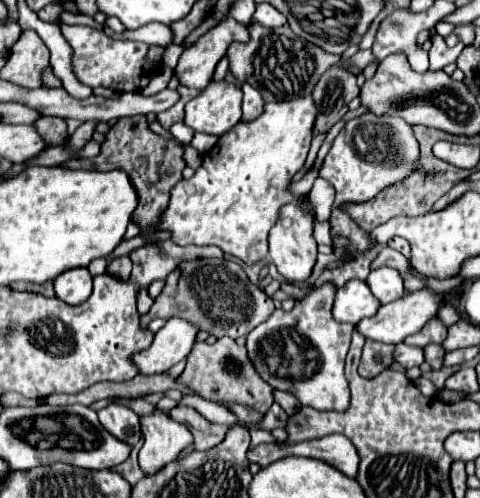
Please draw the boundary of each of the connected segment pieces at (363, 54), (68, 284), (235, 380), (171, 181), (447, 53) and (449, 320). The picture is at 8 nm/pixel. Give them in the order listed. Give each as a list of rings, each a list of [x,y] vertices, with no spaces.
[[[361,50],[361,52],[357,52],[349,62],[345,62],[345,68],[351,66],[351,64],[355,64],[355,66],[359,66],[359,68],[365,68],[367,64],[379,64],[379,60],[373,56],[371,50]]]
[[[87,268],[67,270],[55,278],[55,296],[71,306],[83,304],[91,294],[91,274]]]
[[[221,338],[215,344],[197,342],[193,346],[191,354],[187,356],[187,368],[179,376],[179,380],[183,384],[187,384],[189,388],[193,388],[205,400],[211,400],[211,402],[231,400],[231,402],[245,404],[253,410],[259,410],[261,414],[265,414],[271,408],[271,404],[275,402],[275,398],[273,398],[275,388],[271,384],[267,384],[265,380],[261,380],[261,376],[257,374],[255,366],[251,364],[251,360],[247,356],[247,348],[237,346],[237,342],[233,338]]]
[[[131,116],[131,118],[119,118],[119,122],[109,130],[105,142],[101,144],[99,156],[69,160],[63,166],[73,170],[81,170],[81,168],[125,170],[139,194],[139,206],[133,212],[133,220],[141,226],[141,230],[153,232],[153,226],[157,226],[157,218],[161,216],[161,210],[165,210],[165,206],[169,204],[169,192],[177,184],[177,180],[183,178],[181,172],[187,164],[183,160],[183,146],[175,138],[169,140],[151,132],[145,116]]]
[[[435,36],[433,38],[433,46],[429,50],[429,60],[431,60],[431,68],[429,70],[443,70],[447,64],[457,60],[461,50],[463,50],[463,46],[449,48],[441,36]]]
[[[447,304],[441,306],[441,314],[439,314],[441,322],[445,322],[445,326],[453,326],[455,322],[461,320],[461,314],[455,310],[455,308],[449,308]]]

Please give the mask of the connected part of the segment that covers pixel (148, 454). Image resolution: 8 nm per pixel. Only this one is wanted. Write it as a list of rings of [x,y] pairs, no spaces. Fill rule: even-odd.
[[[159,408],[147,416],[141,416],[141,432],[143,446],[139,450],[139,464],[145,474],[155,474],[193,442],[187,426],[171,420]]]

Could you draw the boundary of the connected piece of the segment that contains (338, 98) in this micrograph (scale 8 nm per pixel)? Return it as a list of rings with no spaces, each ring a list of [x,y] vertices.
[[[329,68],[313,90],[313,100],[317,106],[313,136],[329,132],[347,114],[347,104],[355,96],[359,96],[357,78],[345,68]]]

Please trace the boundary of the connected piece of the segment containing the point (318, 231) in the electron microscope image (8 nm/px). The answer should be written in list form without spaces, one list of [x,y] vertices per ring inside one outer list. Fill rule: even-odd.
[[[315,218],[315,222],[313,222],[313,228],[315,228],[315,240],[317,240],[319,244],[327,244],[327,246],[331,246],[329,222],[319,222],[319,220]]]

